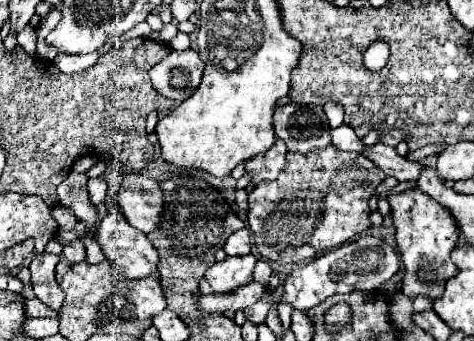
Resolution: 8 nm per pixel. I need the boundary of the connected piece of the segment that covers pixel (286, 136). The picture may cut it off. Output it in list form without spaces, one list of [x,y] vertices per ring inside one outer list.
[[[285,104],[275,108],[273,114],[275,136],[285,140],[293,152],[307,154],[331,146],[331,126],[321,106],[311,104]]]

